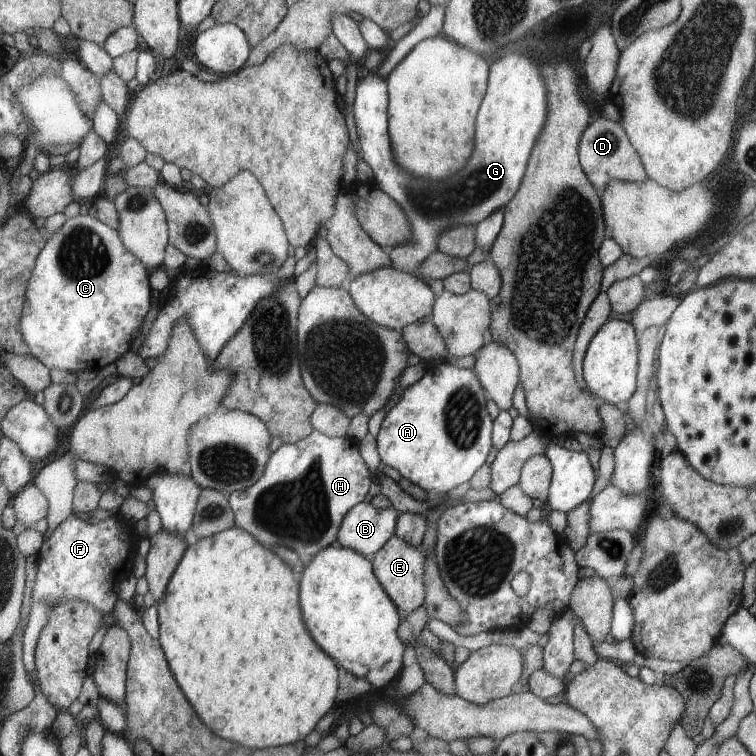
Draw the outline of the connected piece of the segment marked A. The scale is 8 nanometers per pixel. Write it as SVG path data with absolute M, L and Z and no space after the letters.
M435 362L426 366L425 374L405 388L398 403L382 421L376 444L384 465L396 468L404 479L423 488L426 492L448 492L460 482L469 481L474 472L486 462L492 448L492 418L486 410L485 387L476 380L474 370L447 362Z

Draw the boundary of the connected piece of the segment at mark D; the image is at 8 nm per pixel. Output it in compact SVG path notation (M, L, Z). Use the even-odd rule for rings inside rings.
M597 115L594 122L589 124L581 136L580 161L582 168L585 169L589 179L596 188L599 188L599 191L604 190L606 184L614 179L644 182L649 178L645 171L644 162L641 160L641 155L633 147L625 127L622 126L620 121L612 122L602 115Z

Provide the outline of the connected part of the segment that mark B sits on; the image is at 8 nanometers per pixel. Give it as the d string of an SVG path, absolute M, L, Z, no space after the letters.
M362 501L345 516L337 532L336 544L354 549L364 556L372 556L395 534L396 511L393 506L379 509L368 501Z

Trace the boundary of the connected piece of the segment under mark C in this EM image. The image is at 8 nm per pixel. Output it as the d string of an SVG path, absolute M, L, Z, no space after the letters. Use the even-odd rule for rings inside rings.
M78 215L68 219L61 229L57 230L54 234L49 234L49 238L49 243L39 256L37 267L31 278L29 295L22 319L24 336L27 343L32 347L31 354L36 355L51 369L61 368L70 372L96 370L98 372L101 368L104 368L104 366L111 362L115 362L125 352L128 352L128 348L132 344L132 338L135 338L134 334L139 332L140 324L142 324L142 320L144 320L144 316L146 316L146 312L150 308L150 296L152 296L150 282L148 282L148 270L146 270L145 264L125 247L118 229L110 228L109 225L104 224L100 219L95 219L90 217L90 215Z

